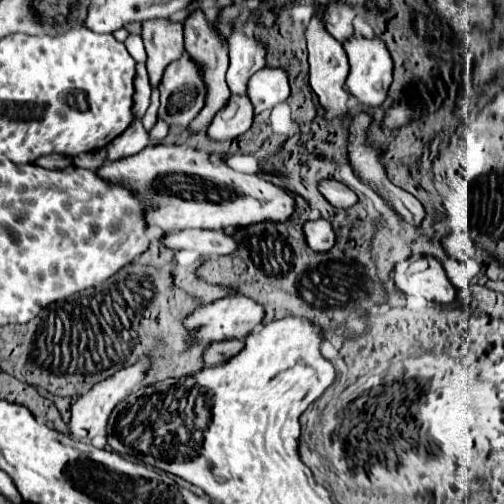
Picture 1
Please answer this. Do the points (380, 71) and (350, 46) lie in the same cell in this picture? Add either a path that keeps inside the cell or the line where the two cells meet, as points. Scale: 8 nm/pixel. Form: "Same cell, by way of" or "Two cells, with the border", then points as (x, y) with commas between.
Same cell, by way of (379, 52)

